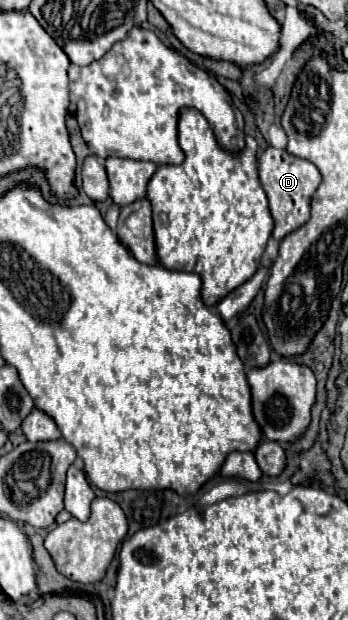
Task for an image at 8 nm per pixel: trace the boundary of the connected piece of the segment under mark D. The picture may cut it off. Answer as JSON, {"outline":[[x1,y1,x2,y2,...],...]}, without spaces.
{"outline":[[268,147,260,155,258,171,260,171,260,181,268,195,270,211,274,217,272,237,280,241,282,237,296,231,300,225,304,225,310,219,310,201,312,201,312,195,318,189,322,177,320,177,320,171,310,161,292,157,284,149,276,149,276,147]]}

